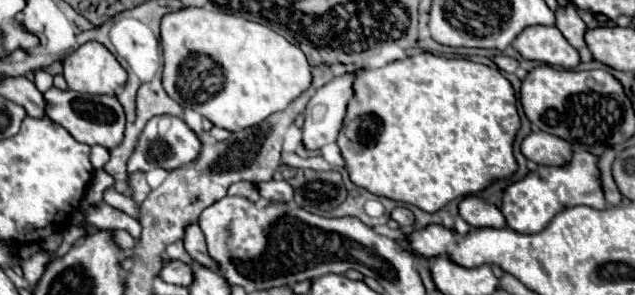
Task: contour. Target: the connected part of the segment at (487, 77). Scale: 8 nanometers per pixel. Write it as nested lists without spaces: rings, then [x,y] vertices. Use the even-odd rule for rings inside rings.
[[[420,52],[376,70],[360,70],[354,78],[354,96],[348,102],[338,146],[350,180],[368,192],[436,212],[454,198],[484,190],[492,180],[516,170],[512,142],[520,128],[516,96],[498,68],[464,58],[442,58]]]

